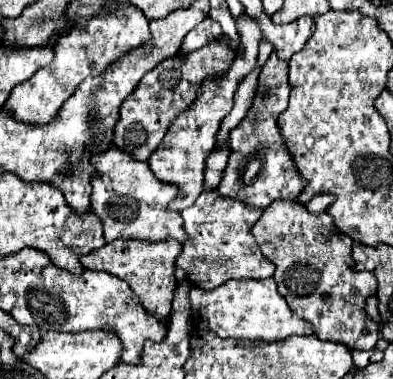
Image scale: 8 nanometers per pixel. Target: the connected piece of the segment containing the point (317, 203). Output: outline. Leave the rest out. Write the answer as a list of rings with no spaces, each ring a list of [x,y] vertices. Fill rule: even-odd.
[[[317,195],[305,207],[313,213],[323,213],[331,203],[333,203],[333,195]]]

